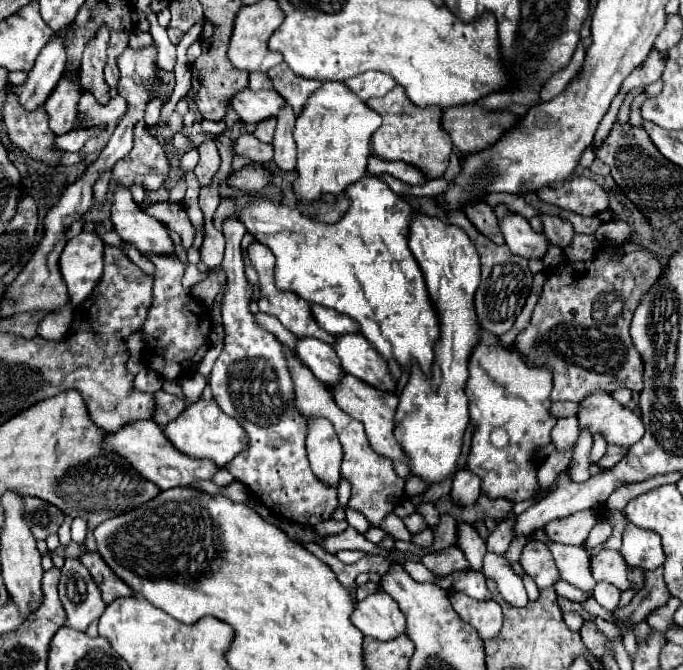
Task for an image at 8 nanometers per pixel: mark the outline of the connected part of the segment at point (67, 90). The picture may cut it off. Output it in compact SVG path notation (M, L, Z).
M63 76L51 96L45 102L45 112L49 114L49 128L57 136L63 136L75 128L77 100L81 96L79 82Z

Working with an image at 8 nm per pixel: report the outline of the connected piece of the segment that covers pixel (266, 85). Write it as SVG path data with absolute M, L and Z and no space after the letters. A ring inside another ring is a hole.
M251 72L251 74L249 74L249 88L251 88L251 90L271 90L273 84L271 84L271 80L269 80L267 74Z

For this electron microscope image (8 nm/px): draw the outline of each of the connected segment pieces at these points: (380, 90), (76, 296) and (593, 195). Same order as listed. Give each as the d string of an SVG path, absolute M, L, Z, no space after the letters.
M365 72L361 76L345 80L345 86L351 92L355 92L363 102L367 102L369 98L379 98L385 96L389 90L393 90L395 80L383 72Z
M93 232L71 238L59 258L61 276L69 288L73 306L79 306L97 286L103 272L103 242Z
M573 176L561 188L543 188L539 190L539 200L551 202L563 210L577 212L581 216L595 216L609 206L607 192L593 180L585 176Z

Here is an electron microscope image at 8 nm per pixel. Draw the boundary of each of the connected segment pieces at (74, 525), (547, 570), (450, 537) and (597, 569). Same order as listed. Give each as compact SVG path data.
M75 518L71 522L71 540L77 542L77 544L83 544L85 534L87 534L87 524L81 518Z
M529 540L519 562L521 562L525 574L529 574L539 588L557 584L557 580L559 580L557 566L555 566L555 560L553 560L549 548L543 542Z
M443 514L439 518L439 524L433 526L433 544L431 544L429 552L445 550L445 548L453 546L455 542L457 542L457 522L453 516Z
M603 550L599 556L591 558L591 572L597 582L601 582L601 580L611 582L621 592L633 588L633 582L629 582L629 578L627 578L629 566L617 550Z

